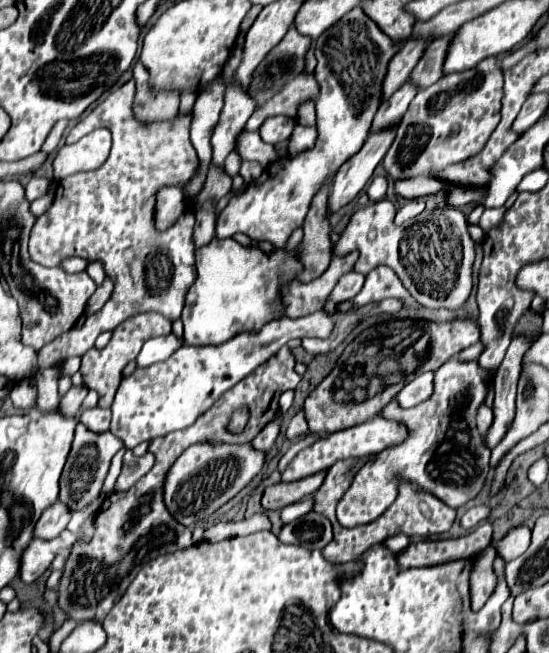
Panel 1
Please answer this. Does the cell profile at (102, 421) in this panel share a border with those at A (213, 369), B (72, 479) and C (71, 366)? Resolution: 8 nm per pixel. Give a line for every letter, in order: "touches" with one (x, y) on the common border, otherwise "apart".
A: touches (111, 419)
B: touches (90, 429)
C: apart

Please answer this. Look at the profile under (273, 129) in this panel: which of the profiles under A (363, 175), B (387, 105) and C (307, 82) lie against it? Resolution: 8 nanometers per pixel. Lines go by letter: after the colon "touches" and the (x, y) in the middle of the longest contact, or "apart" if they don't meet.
A: apart
B: apart
C: touches (275, 115)

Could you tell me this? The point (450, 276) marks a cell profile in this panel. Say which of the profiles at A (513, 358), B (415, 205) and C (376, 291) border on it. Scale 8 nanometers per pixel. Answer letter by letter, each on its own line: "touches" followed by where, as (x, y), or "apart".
A: apart
B: touches (405, 221)
C: touches (398, 279)

